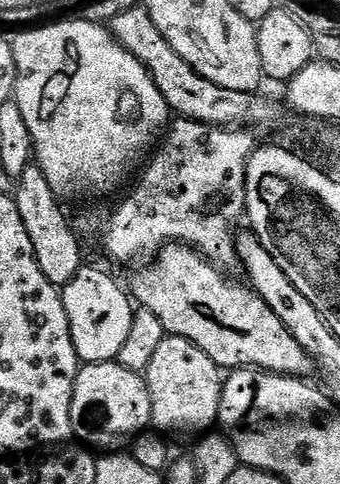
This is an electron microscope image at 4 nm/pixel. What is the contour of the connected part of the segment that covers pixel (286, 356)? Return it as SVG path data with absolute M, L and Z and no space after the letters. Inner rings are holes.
M166 243L158 251L156 260L144 266L147 267L141 269L131 284L129 283L130 293L142 309L147 309L159 317L168 335L195 344L223 370L256 368L289 377L304 375L310 356L303 352L303 348L296 343L283 322L275 316L275 312L267 307L262 298L250 287L227 280L214 263L209 262L193 247L186 246L185 243Z

